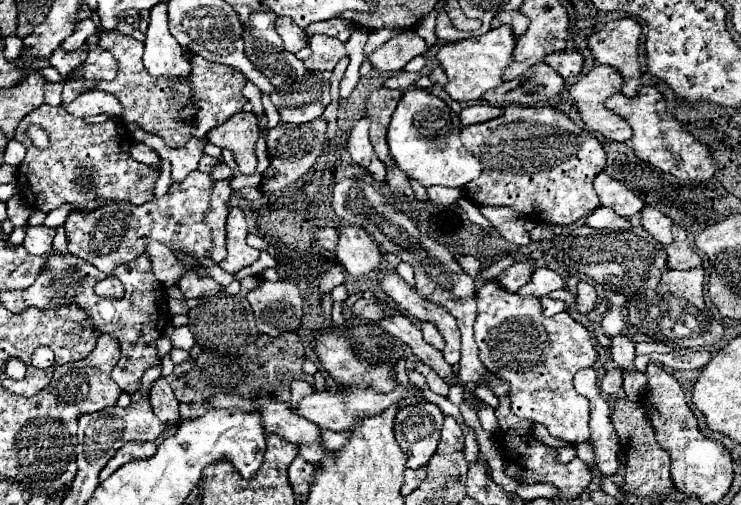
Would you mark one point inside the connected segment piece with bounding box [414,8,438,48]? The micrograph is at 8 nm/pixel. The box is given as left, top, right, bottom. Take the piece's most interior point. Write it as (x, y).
(426, 29)

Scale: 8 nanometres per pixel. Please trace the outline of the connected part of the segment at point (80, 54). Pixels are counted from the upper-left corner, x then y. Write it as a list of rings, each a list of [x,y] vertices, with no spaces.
[[[84,44],[77,50],[66,52],[61,50],[60,48],[54,50],[52,52],[52,56],[50,56],[50,66],[52,68],[56,68],[58,72],[60,72],[60,76],[68,76],[76,66],[80,66],[80,64],[84,64],[87,59],[88,47]]]

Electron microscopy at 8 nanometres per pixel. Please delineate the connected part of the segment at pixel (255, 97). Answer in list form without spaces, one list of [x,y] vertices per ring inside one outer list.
[[[248,80],[246,84],[244,84],[244,88],[242,88],[242,94],[244,94],[244,98],[254,106],[254,114],[256,116],[262,116],[264,114],[264,106],[262,106],[262,94],[260,94],[260,90]]]

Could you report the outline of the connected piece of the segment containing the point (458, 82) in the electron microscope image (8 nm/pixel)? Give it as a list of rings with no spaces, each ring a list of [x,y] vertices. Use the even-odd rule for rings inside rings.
[[[508,26],[488,30],[486,34],[480,34],[476,38],[466,38],[466,40],[444,44],[436,54],[440,66],[444,68],[448,76],[444,90],[456,102],[478,102],[486,90],[492,90],[502,84],[500,72],[512,62],[514,44],[516,40]]]

